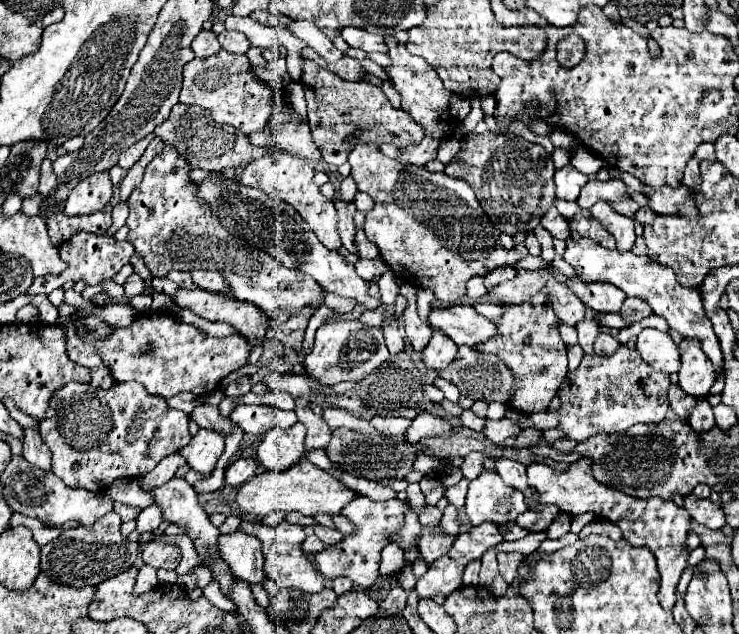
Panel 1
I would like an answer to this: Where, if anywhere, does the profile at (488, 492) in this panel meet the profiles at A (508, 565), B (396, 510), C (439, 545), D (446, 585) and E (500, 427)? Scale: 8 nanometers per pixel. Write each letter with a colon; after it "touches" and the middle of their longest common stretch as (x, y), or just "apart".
A: apart
B: apart
C: apart
D: touches (486, 522)
E: apart

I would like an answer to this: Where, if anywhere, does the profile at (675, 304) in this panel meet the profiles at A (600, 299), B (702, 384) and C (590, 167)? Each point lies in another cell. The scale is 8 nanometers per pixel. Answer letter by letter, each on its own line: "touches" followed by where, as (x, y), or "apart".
A: touches (602, 283)
B: touches (704, 352)
C: apart

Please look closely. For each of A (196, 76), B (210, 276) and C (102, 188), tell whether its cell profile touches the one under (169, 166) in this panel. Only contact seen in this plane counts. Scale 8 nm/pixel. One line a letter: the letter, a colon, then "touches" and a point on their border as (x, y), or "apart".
A: apart
B: touches (217, 272)
C: apart

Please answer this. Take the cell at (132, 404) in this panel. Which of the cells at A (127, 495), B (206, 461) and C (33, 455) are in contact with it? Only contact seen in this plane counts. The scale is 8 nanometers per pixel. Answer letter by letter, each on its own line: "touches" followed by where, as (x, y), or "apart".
A: touches (117, 479)
B: touches (186, 444)
C: touches (47, 448)

